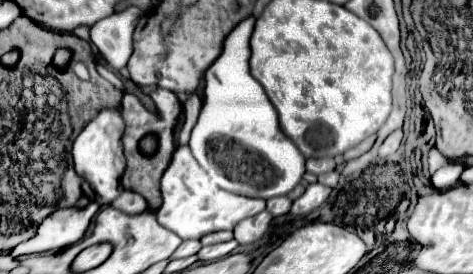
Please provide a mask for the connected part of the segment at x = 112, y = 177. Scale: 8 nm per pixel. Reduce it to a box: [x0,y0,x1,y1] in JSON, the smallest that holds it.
[73,107,125,205]

